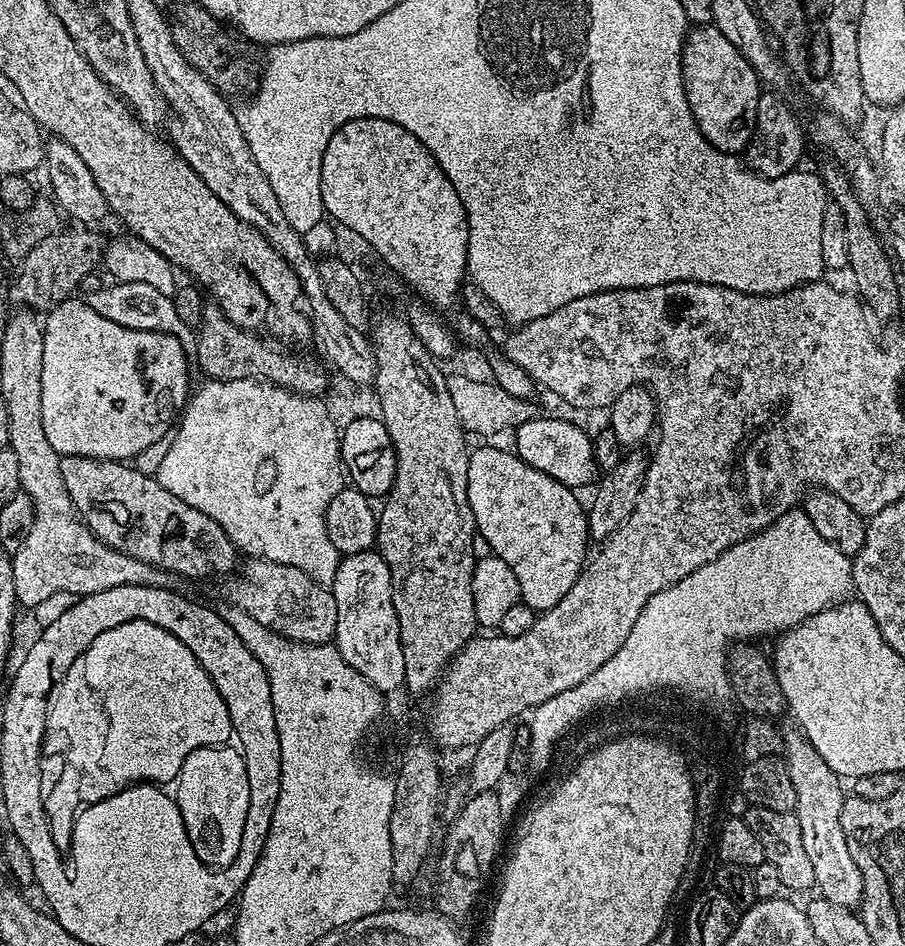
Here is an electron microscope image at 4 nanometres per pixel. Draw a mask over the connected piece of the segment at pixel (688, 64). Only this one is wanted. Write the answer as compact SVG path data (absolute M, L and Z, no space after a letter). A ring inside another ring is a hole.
M696 14L687 21L687 31L682 44L681 66L689 104L702 134L723 152L743 153L744 149L750 146L754 134L758 132L758 118L763 106L761 97L764 90L759 88L759 74L754 70L753 63L722 34L715 20L704 14Z

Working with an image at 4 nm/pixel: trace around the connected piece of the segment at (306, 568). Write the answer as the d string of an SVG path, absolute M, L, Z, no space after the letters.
M209 379L205 383L197 392L195 389L191 393L178 417L174 442L154 475L157 482L176 498L182 498L186 506L194 506L194 510L202 510L202 514L214 518L214 522L226 530L230 542L234 542L236 549L245 557L294 566L294 570L310 574L314 582L331 586L334 574L338 574L342 555L327 537L326 510L334 496L346 487L346 471L341 454L334 454L334 431L316 432L316 436L328 444L332 456L318 460L292 460L298 452L312 452L310 442L314 432L304 432L304 412L312 410L312 414L322 414L320 418L324 418L324 422L332 420L326 424L328 428L337 426L329 405L316 396L303 396L300 392L292 392L269 380Z

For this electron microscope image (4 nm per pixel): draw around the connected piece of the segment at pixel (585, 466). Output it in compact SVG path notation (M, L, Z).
M538 417L515 429L514 452L525 463L542 474L549 475L573 490L596 488L603 490L608 485L609 461L604 461L604 448L600 445L601 434L588 431L583 425L564 419Z

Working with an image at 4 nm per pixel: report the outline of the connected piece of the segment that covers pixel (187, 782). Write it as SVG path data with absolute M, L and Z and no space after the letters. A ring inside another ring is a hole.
M196 752L196 756L184 764L178 792L175 801L190 842L218 840L222 848L222 870L231 869L237 863L238 846L242 846L246 810L250 810L254 798L250 794L250 778L246 778L244 756L236 756L236 752Z

